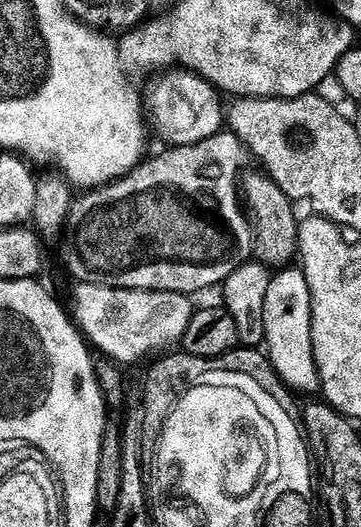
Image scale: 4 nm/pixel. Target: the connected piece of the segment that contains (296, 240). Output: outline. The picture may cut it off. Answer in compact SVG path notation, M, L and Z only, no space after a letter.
M247 172L241 178L241 198L245 203L246 213L249 215L250 221L255 226L255 254L254 257L262 262L264 266L272 268L287 268L292 265L291 262L295 258L295 253L301 250L301 222L295 219L296 207L293 205L292 199L288 198L285 191L273 181L266 173L251 174Z

